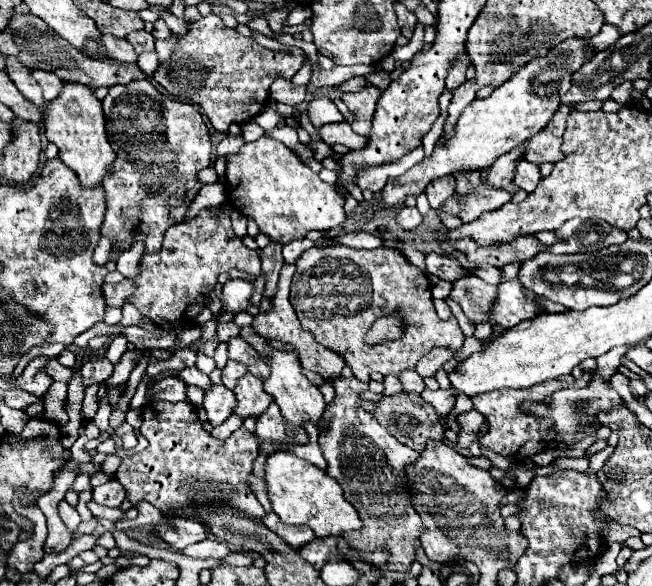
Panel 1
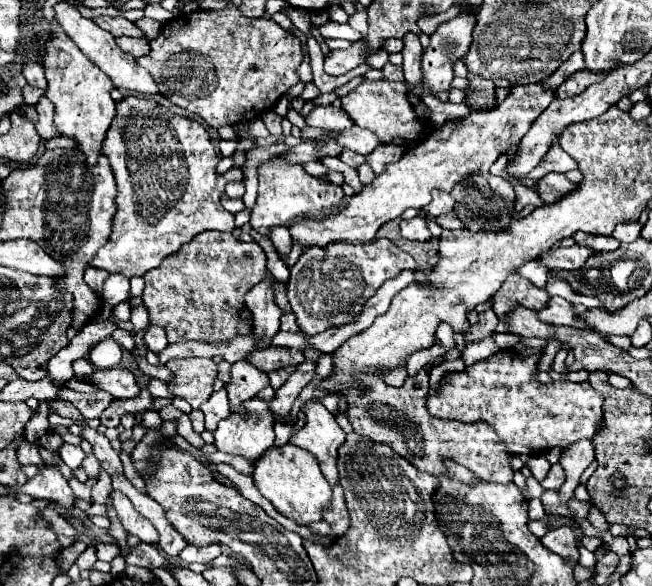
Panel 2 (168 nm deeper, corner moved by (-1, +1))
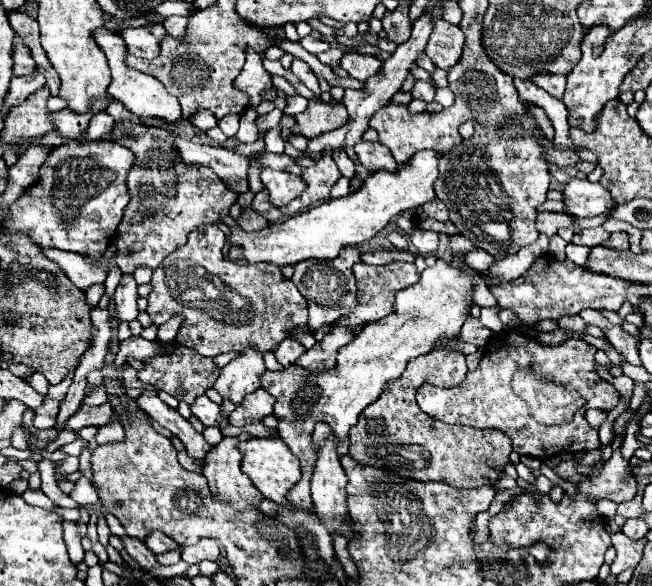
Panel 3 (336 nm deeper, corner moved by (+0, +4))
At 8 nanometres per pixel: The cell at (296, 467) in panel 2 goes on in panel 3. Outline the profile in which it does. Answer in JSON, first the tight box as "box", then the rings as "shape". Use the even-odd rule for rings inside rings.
{"box":[240,437,300,507],"shape":[[[254,437],[250,441],[244,441],[240,445],[240,449],[244,451],[244,459],[242,459],[242,471],[252,479],[254,487],[266,497],[272,499],[284,507],[292,507],[292,503],[286,499],[286,493],[296,485],[296,481],[300,479],[300,463],[296,459],[296,455],[286,447],[286,443],[280,437]]]}

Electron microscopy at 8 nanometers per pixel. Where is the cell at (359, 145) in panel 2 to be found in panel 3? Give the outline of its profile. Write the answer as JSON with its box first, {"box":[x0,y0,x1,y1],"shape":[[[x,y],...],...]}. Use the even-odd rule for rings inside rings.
{"box":[354,139,396,171],"shape":[[[360,139],[354,145],[354,151],[358,155],[358,159],[370,169],[370,171],[394,171],[396,169],[396,161],[392,157],[392,153],[388,151],[388,147],[384,147],[380,141],[366,141]]]}

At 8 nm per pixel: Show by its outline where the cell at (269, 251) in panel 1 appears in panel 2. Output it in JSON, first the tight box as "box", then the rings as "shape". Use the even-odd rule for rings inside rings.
{"box":[245,280,281,348],"shape":[[[269,280],[259,282],[259,286],[253,286],[251,292],[247,292],[245,302],[253,314],[253,334],[263,340],[259,342],[259,348],[271,346],[273,336],[279,332],[279,318],[281,310],[273,302],[273,286]]]}

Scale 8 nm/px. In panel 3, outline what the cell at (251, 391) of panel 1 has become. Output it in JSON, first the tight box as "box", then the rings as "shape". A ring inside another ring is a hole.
{"box":[204,433,262,511],"shape":[[[242,433],[238,437],[224,437],[218,445],[214,445],[208,453],[206,453],[206,465],[204,465],[204,477],[208,479],[210,491],[216,495],[216,499],[224,499],[228,503],[232,503],[232,507],[236,511],[244,511],[244,509],[258,509],[258,501],[262,499],[260,491],[256,491],[256,487],[252,485],[252,481],[248,479],[248,475],[242,471],[242,451],[240,451],[240,443],[252,439],[250,433]]]}

